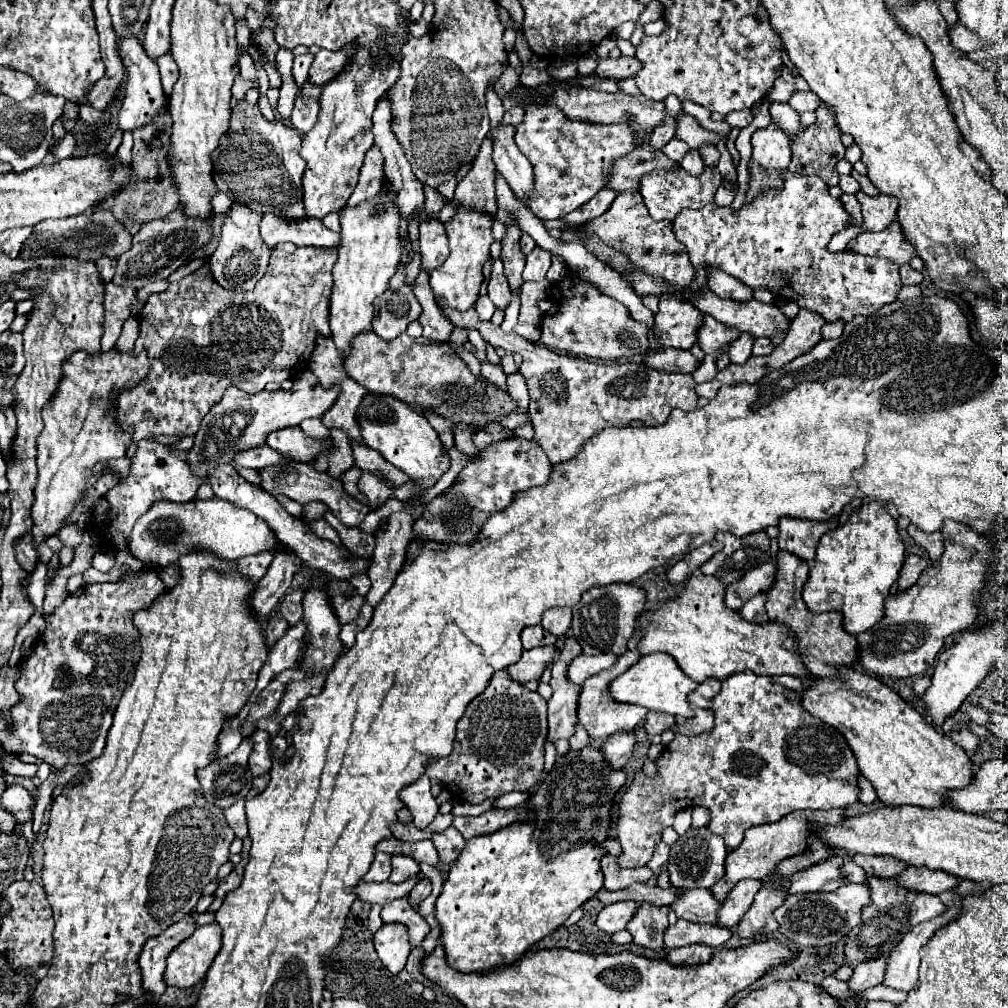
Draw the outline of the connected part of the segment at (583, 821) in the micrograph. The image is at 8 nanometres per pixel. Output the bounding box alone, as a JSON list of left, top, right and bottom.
[434,745,626,973]

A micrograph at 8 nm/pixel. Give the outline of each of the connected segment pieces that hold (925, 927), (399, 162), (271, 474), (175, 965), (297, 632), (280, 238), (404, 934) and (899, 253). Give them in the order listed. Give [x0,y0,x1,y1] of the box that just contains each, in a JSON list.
[[882,899,960,991],[372,95,424,219],[260,461,368,527],[164,921,222,989],[254,623,306,695],[260,213,340,247],[374,923,410,975],[848,221,916,265]]

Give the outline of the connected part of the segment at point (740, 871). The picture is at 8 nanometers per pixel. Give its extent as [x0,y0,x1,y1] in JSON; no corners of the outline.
[710,811,844,899]

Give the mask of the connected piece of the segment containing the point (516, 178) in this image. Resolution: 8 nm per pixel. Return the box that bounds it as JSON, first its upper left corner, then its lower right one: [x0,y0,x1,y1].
[492,123,534,207]

